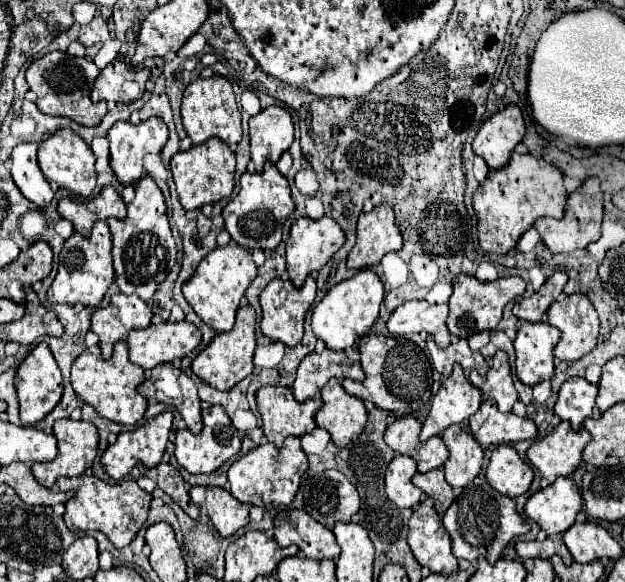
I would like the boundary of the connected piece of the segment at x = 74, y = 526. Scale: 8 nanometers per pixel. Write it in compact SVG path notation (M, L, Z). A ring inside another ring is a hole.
M81 474L77 478L59 478L55 482L57 490L75 490L75 496L65 502L63 520L73 532L99 530L103 532L115 548L125 548L131 544L143 522L147 520L151 494L141 490L135 480L121 480L115 484L103 482L91 474Z

